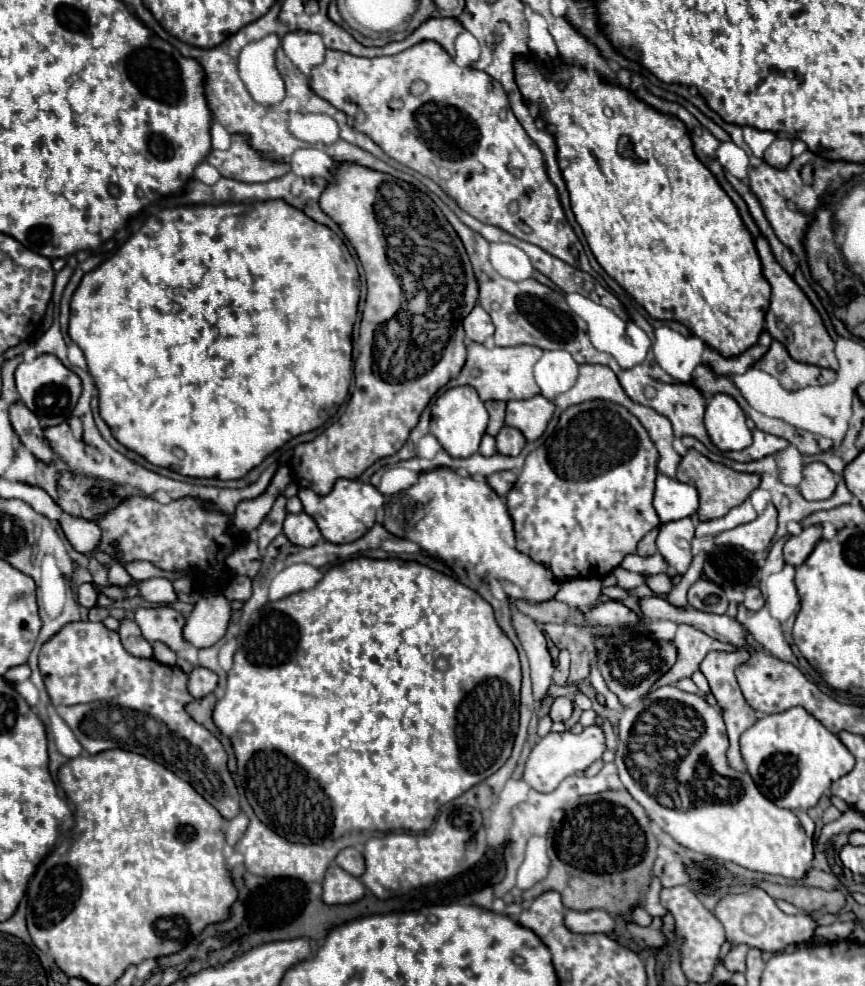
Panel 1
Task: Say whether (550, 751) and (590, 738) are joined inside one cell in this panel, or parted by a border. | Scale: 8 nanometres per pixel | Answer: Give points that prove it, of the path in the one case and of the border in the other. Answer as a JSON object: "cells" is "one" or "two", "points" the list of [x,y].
{"cells":"one","points":[[571,746]]}

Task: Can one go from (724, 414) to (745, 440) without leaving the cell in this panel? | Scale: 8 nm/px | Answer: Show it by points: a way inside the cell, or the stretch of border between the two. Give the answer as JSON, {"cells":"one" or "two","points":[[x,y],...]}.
{"cells":"one","points":[[733,427]]}

